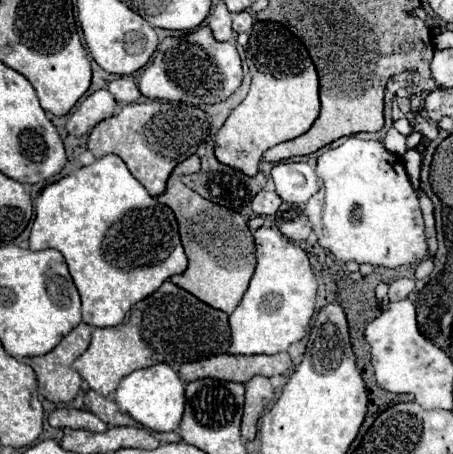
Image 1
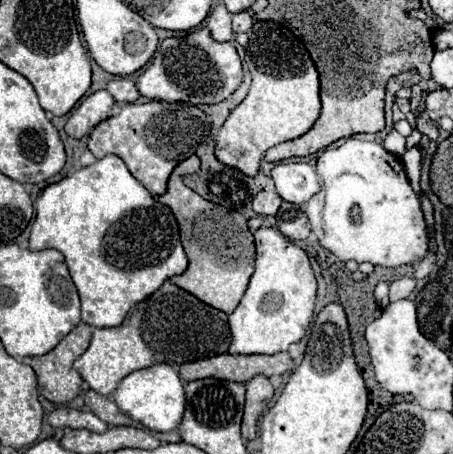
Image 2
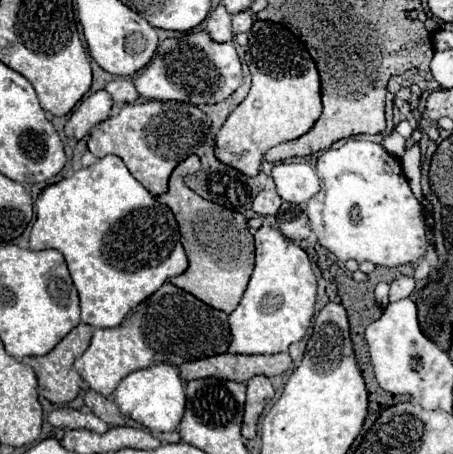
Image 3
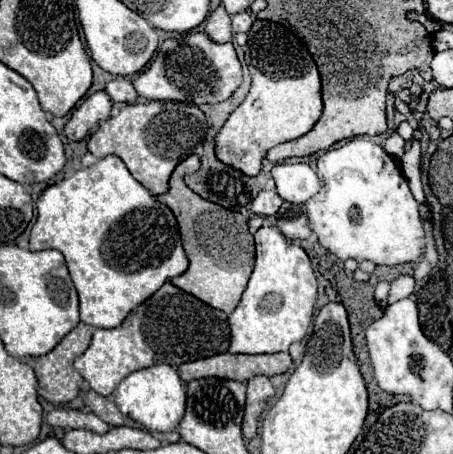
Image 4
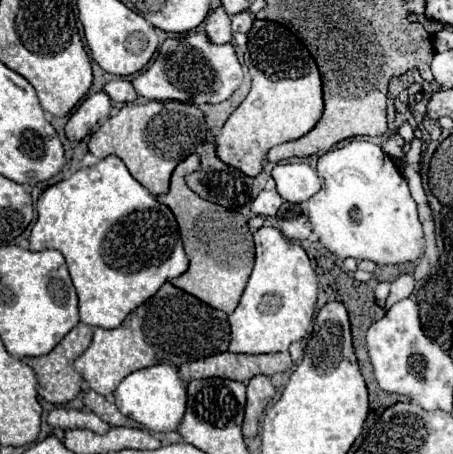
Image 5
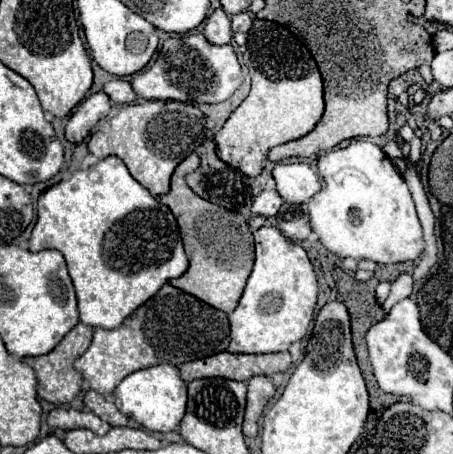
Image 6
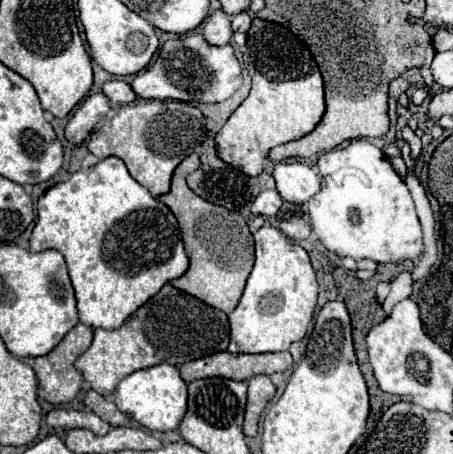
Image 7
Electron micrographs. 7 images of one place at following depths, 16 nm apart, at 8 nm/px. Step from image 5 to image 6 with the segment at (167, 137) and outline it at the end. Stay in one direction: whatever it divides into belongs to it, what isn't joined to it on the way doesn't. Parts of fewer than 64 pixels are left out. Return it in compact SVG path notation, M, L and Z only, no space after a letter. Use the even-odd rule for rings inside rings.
M148 100L124 104L116 116L102 122L98 130L92 132L88 150L100 160L106 156L118 156L124 160L134 180L148 188L152 196L160 196L170 190L170 176L174 168L190 156L202 140L204 114L198 106L176 100Z

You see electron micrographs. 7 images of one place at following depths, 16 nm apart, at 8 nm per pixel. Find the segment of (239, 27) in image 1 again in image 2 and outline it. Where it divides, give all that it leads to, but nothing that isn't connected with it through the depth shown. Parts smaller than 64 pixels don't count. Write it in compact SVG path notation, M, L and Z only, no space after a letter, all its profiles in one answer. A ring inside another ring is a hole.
M238 12L232 16L232 30L238 34L238 32L248 32L254 24L254 18L250 12Z

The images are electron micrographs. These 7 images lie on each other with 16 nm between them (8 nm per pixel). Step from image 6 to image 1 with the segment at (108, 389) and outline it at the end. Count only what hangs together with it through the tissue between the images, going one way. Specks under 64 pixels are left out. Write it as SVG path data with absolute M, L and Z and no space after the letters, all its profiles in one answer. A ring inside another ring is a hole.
M166 280L154 294L138 302L126 314L122 324L114 328L94 328L92 342L88 350L74 362L74 370L88 382L92 390L108 396L116 390L120 380L134 370L160 362L178 368L184 362L224 354L228 352L228 346L228 316Z

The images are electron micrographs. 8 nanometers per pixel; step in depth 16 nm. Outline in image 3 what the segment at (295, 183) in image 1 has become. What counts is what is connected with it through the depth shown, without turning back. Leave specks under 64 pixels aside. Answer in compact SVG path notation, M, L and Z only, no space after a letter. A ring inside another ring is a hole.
M306 162L276 164L272 168L272 178L280 198L292 204L304 204L320 190L320 180Z

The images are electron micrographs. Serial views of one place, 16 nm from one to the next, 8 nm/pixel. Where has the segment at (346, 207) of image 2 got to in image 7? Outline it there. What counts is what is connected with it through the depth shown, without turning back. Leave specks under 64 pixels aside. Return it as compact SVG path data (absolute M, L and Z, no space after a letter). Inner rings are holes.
M352 140L348 148L336 148L322 154L318 158L318 170L322 176L322 190L308 200L308 212L312 220L312 232L330 252L336 252L338 256L352 256L354 260L370 258L378 264L416 260L422 254L422 228L412 196L380 148L366 140Z

